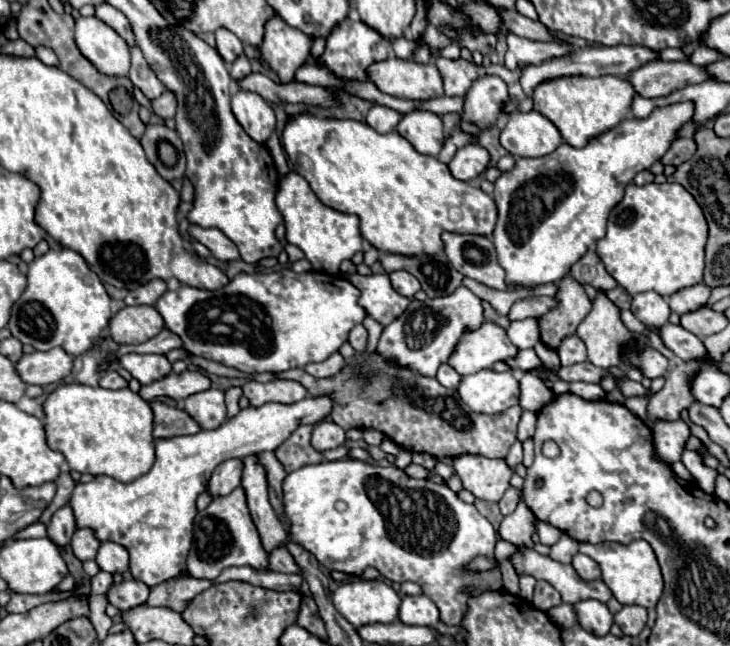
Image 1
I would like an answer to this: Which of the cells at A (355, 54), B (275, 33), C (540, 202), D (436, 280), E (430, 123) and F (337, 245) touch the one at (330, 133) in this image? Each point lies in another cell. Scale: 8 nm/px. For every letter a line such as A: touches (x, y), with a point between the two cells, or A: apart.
A: apart
B: apart
C: touches (496, 215)
D: touches (410, 255)
E: touches (412, 145)
F: touches (330, 206)

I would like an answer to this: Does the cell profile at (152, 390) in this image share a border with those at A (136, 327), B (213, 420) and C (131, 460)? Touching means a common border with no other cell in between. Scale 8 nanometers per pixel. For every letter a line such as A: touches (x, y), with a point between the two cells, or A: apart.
A: apart
B: touches (197, 392)
C: touches (142, 397)

